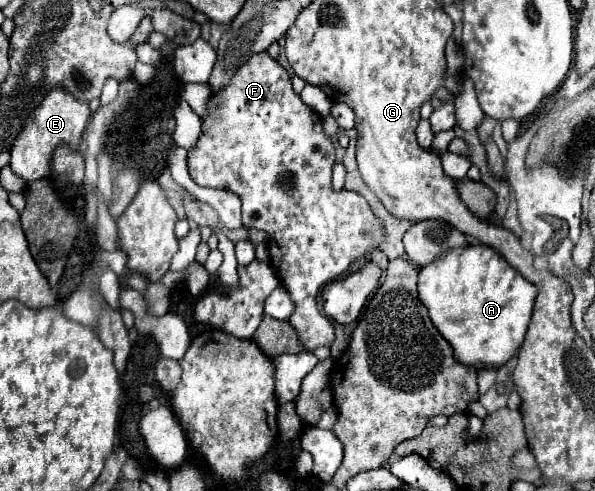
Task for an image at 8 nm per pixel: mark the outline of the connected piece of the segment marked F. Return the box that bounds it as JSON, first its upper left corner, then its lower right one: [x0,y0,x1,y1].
[188,53,384,351]

